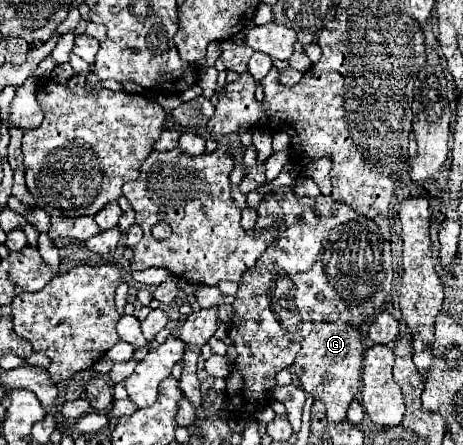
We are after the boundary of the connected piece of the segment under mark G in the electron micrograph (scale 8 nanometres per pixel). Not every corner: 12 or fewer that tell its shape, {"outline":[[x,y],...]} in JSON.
{"outline":[[324,321],[302,339],[292,371],[346,421],[360,389],[358,329]]}

